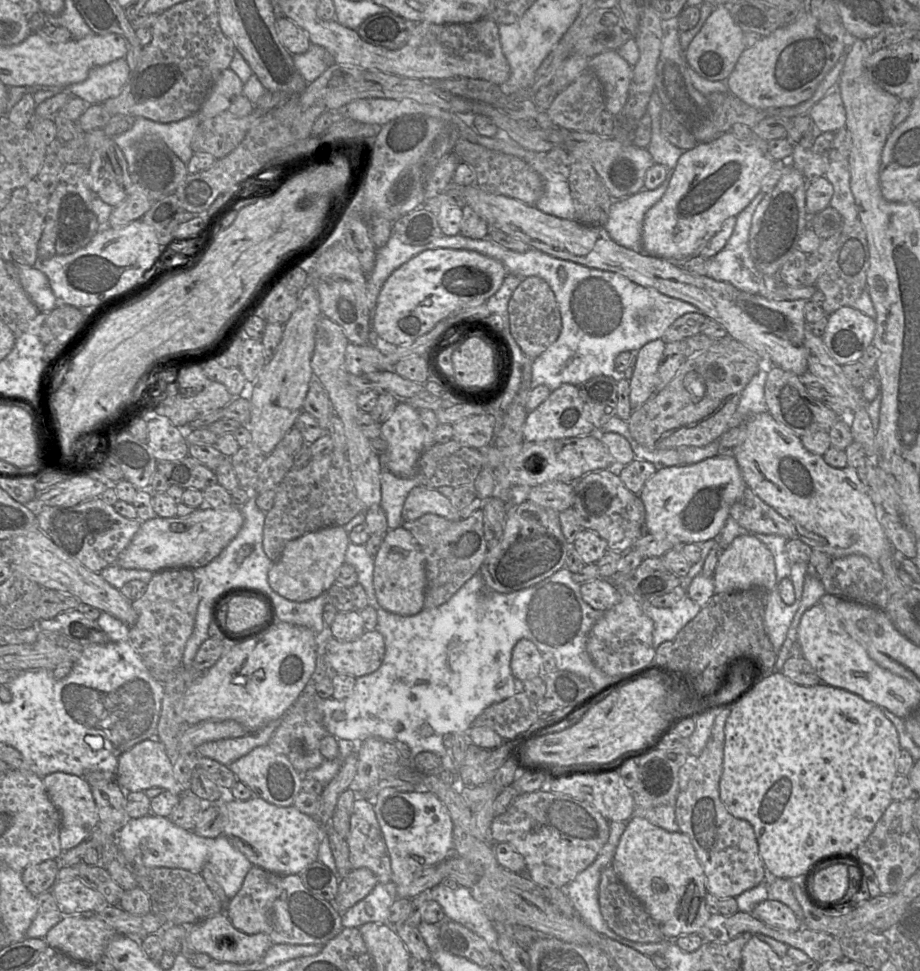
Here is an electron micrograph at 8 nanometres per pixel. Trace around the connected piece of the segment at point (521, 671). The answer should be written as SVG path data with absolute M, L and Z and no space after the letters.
M523 638L516 643L511 655L511 671L518 681L542 676L542 664L542 653L531 640Z

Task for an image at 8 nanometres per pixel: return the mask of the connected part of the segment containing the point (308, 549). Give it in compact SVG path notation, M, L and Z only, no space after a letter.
M343 526L325 527L291 540L268 572L270 587L280 596L295 602L309 601L326 593L335 584L337 572L345 563L349 543L349 533Z

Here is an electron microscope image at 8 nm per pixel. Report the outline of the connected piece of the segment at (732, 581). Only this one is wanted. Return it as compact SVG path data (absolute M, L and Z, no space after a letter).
M738 536L723 550L712 578L715 594L752 588L769 592L777 586L774 557L764 543L752 536Z

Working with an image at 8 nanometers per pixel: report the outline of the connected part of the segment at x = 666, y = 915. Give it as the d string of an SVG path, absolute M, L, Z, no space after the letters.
M632 817L626 823L626 829L619 840L612 867L617 877L644 906L666 940L699 933L711 916L705 903L707 889L703 867L689 837L681 831L669 832L645 818Z

